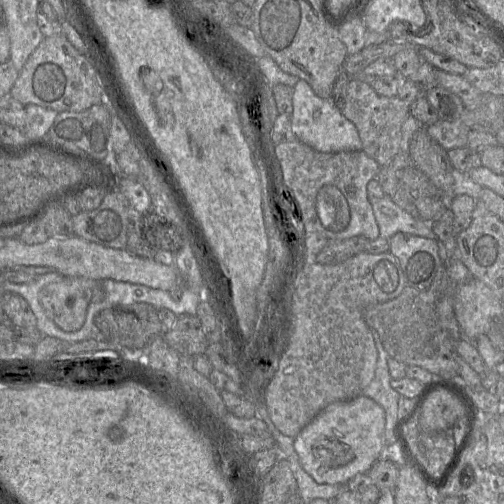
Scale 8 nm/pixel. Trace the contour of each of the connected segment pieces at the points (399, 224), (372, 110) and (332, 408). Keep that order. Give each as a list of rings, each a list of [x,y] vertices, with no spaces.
[[[387,195],[378,201],[371,202],[374,216],[379,228],[381,238],[390,239],[398,232],[403,232],[428,239],[436,239],[430,223],[414,218],[411,214],[400,208]]]
[[[351,79],[346,93],[346,102],[342,114],[357,128],[362,150],[380,167],[385,166],[400,152],[402,125],[410,115],[410,104],[399,97],[379,95],[367,83]]]
[[[359,395],[350,400],[336,401],[326,406],[294,439],[294,448],[303,469],[318,484],[347,485],[354,478],[365,476],[385,454],[385,410],[373,399]]]

